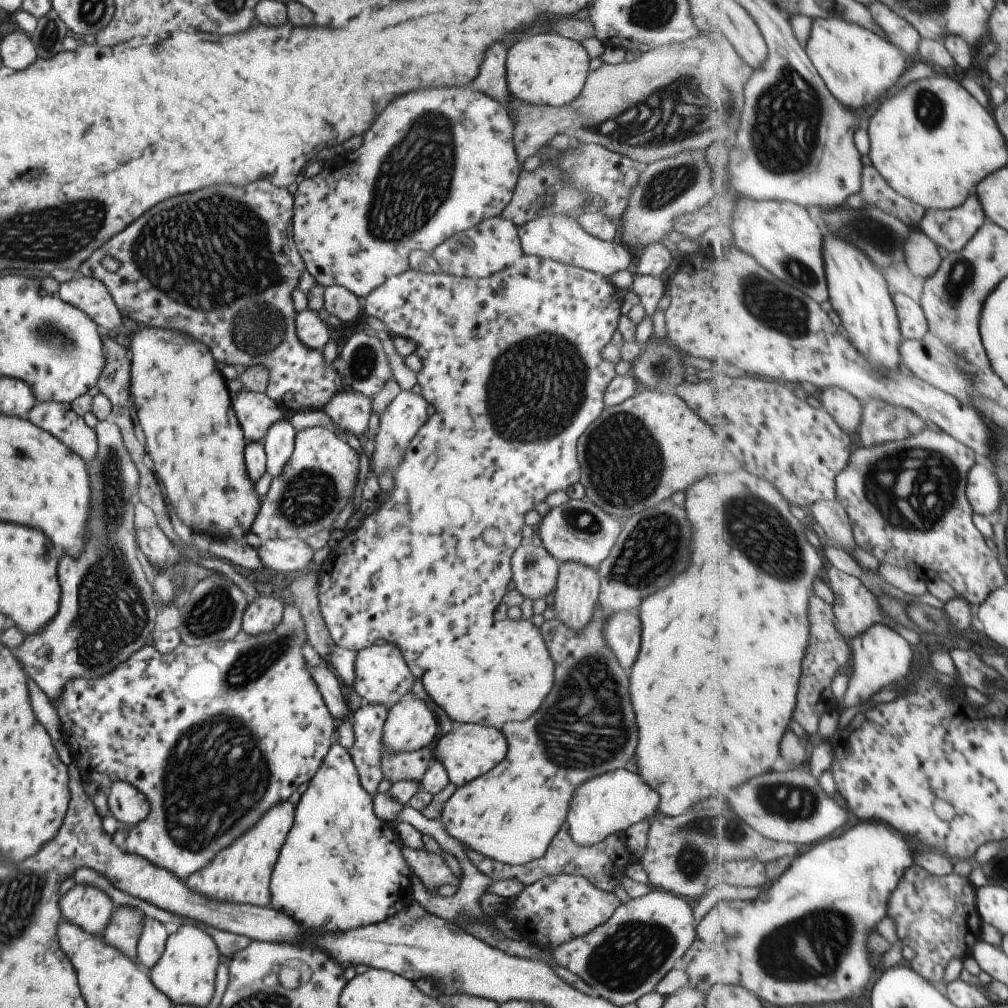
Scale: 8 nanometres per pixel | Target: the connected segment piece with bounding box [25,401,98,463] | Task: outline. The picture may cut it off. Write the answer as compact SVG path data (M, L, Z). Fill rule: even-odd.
M37 402L26 417L31 424L65 444L84 463L91 463L98 452L96 433L77 416L69 403Z

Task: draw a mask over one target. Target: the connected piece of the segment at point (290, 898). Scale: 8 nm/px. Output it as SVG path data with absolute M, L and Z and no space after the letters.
M336 740L307 783L270 877L270 907L299 922L304 931L349 931L391 918L411 902L411 873L402 860L395 829L375 817L373 796L360 786L348 752Z

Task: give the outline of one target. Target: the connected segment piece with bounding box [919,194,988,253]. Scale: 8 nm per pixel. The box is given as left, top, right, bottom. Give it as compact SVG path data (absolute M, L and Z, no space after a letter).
M972 194L959 209L927 210L919 224L920 230L948 253L961 252L987 222L981 200Z

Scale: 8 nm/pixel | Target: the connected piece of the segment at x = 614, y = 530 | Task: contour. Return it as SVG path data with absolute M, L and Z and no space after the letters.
M580 494L571 496L567 503L550 508L546 516L540 518L539 539L536 541L558 563L576 563L597 569L609 555L617 536L620 534L621 520L607 515Z

